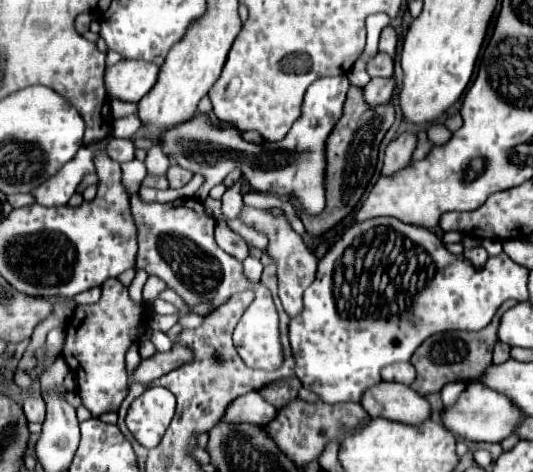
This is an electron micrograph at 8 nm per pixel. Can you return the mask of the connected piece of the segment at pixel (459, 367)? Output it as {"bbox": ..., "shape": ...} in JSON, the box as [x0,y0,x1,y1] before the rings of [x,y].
{"bbox":[411,301,515,397],"shape":[[[505,301],[505,305],[501,305],[501,309],[497,309],[493,321],[485,329],[481,329],[481,333],[445,331],[445,333],[437,333],[433,337],[427,337],[417,347],[417,351],[411,357],[411,363],[417,369],[417,377],[415,377],[413,385],[411,385],[411,389],[417,391],[417,393],[421,393],[425,397],[429,393],[441,391],[441,387],[445,383],[451,383],[451,381],[463,381],[463,383],[467,383],[467,381],[477,379],[491,365],[491,351],[493,351],[493,345],[497,343],[499,319],[513,305],[515,305],[515,301]]]}

